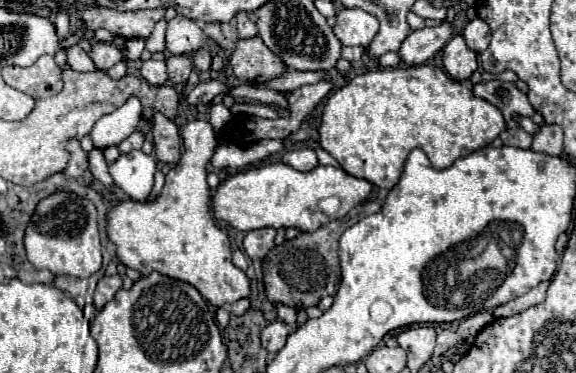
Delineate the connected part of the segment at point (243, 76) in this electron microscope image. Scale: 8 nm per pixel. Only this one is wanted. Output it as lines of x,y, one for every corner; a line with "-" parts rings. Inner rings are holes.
248,38
248,40
238,40
236,50
230,58
232,70
236,78
240,80
270,80
280,76
286,66
274,58
274,54
266,48
262,38

